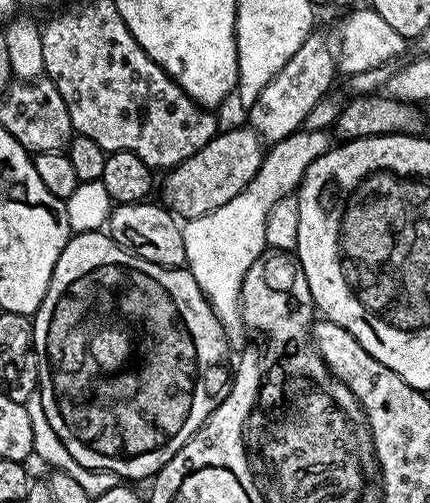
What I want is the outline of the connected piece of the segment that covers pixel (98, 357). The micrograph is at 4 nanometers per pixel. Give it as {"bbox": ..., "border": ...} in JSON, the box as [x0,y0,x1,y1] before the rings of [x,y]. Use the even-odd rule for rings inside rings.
{"bbox":[31,230,230,481],"border":[[[103,230],[73,234],[54,265],[46,297],[32,319],[31,350],[35,351],[38,361],[38,394],[46,413],[46,421],[50,421],[50,429],[58,433],[70,457],[74,457],[78,465],[88,467],[91,471],[113,471],[124,481],[147,480],[155,476],[157,471],[161,471],[172,460],[174,453],[178,453],[178,449],[188,443],[191,435],[208,420],[210,413],[214,413],[214,409],[224,399],[224,392],[230,386],[230,371],[229,368],[228,371],[224,368],[224,354],[228,351],[224,327],[225,324],[213,313],[202,289],[184,267],[163,267],[142,257],[134,257],[130,252],[123,251]]]}

